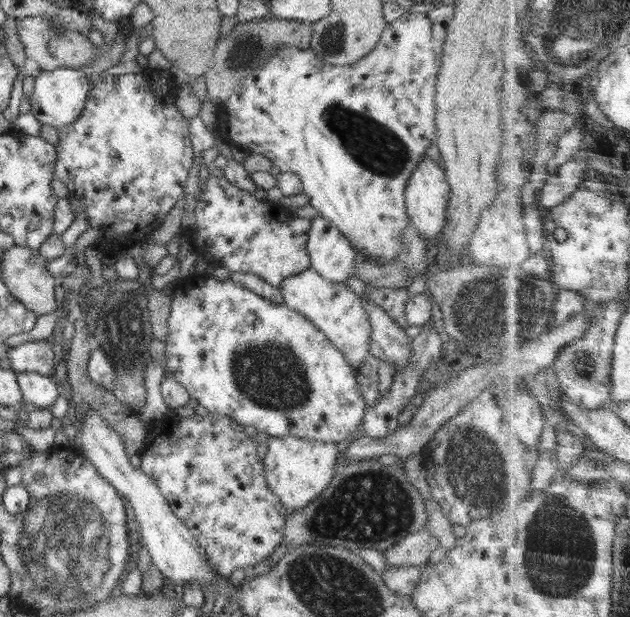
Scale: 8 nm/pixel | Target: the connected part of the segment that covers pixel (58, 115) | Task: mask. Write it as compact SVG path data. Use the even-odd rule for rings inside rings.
M60 67L51 71L42 70L34 80L34 90L30 101L31 114L34 114L42 125L54 126L57 129L71 124L84 111L94 79L96 79L95 76L88 77L81 69L72 67Z

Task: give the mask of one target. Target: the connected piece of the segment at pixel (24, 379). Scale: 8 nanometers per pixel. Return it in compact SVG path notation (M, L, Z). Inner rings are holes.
M18 372L16 375L23 405L28 408L49 409L60 396L60 388L50 376L30 372Z

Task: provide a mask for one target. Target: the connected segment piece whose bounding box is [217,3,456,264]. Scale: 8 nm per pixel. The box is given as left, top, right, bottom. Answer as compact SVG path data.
M450 3L446 6L436 7L431 11L421 13L414 11L406 11L404 14L395 20L394 23L387 23L384 32L379 40L379 44L376 45L365 57L362 57L358 62L352 63L351 65L344 66L334 66L329 64L324 64L315 54L314 51L310 48L306 50L300 50L300 48L296 48L294 46L286 46L286 48L280 48L280 50L276 50L270 58L266 58L266 63L262 68L258 68L258 70L252 70L252 74L246 74L244 78L242 78L242 82L238 84L238 88L236 88L236 92L232 92L232 96L230 99L224 103L219 105L218 109L218 125L217 133L219 133L220 138L223 139L228 145L232 145L234 148L241 149L244 152L248 153L256 153L262 154L270 163L276 168L281 169L281 171L292 172L296 174L303 185L303 193L308 196L308 204L313 206L324 218L327 218L329 221L332 221L332 224L340 230L339 232L348 240L348 243L352 246L352 249L357 253L362 254L366 258L368 258L373 263L384 264L391 262L392 260L396 260L398 256L404 253L405 246L403 246L403 233L406 228L412 227L412 221L410 221L410 215L406 213L406 201L405 201L405 188L407 185L407 181L410 179L412 172L416 169L416 166L423 160L424 152L431 146L431 142L436 139L436 128L435 128L435 85L437 81L437 76L440 71L441 65L441 56L443 52L444 39L447 35L447 26L448 22L452 20L452 16L454 16L454 12L456 12L456 7L454 7L454 3Z

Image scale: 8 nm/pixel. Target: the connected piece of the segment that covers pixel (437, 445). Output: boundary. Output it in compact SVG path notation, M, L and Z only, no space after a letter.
M485 391L438 428L434 438L424 446L422 458L428 471L426 481L430 495L451 525L466 527L472 521L510 505L518 506L534 496L532 479L542 455L538 450L530 451L518 434L511 436L503 428L500 397Z

